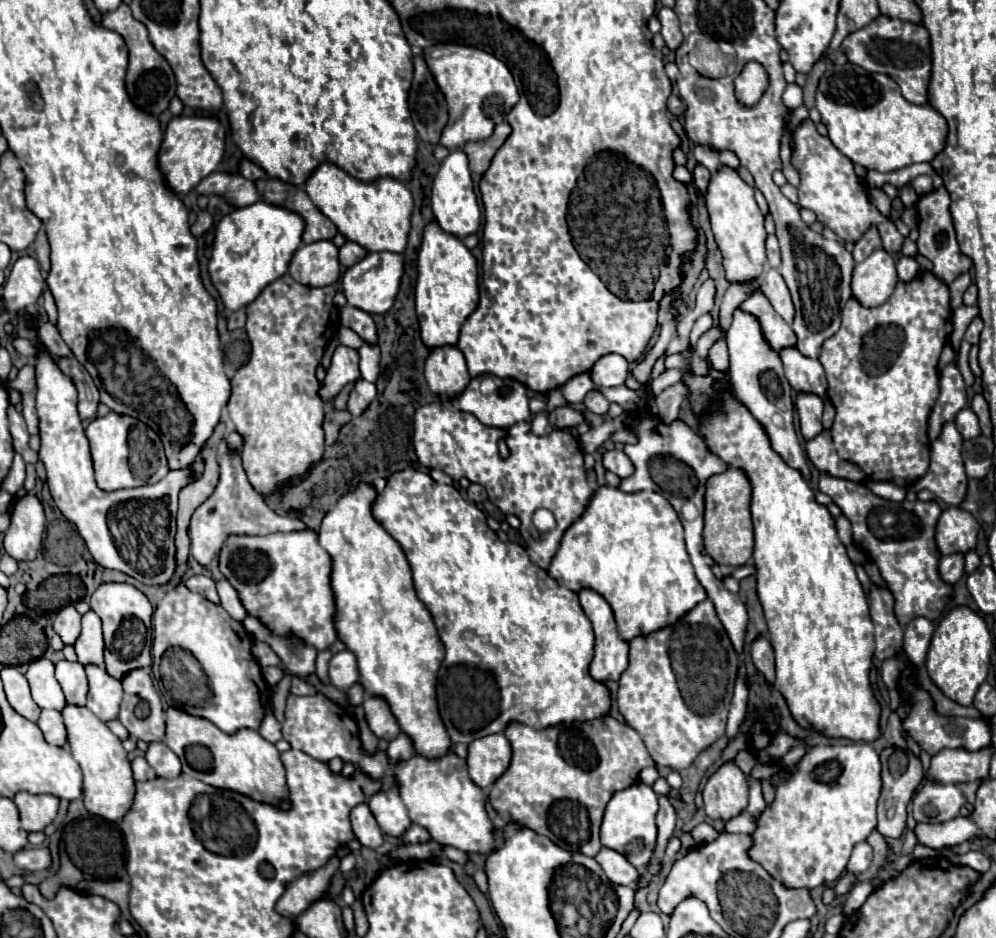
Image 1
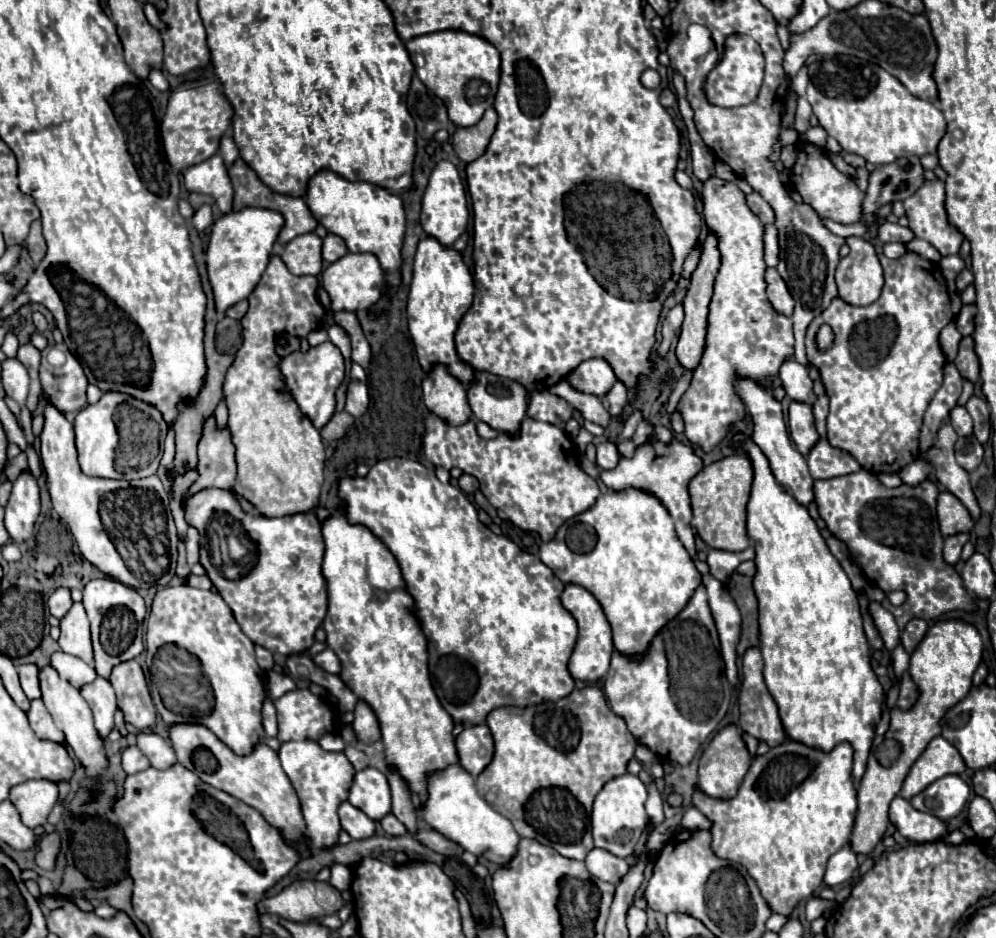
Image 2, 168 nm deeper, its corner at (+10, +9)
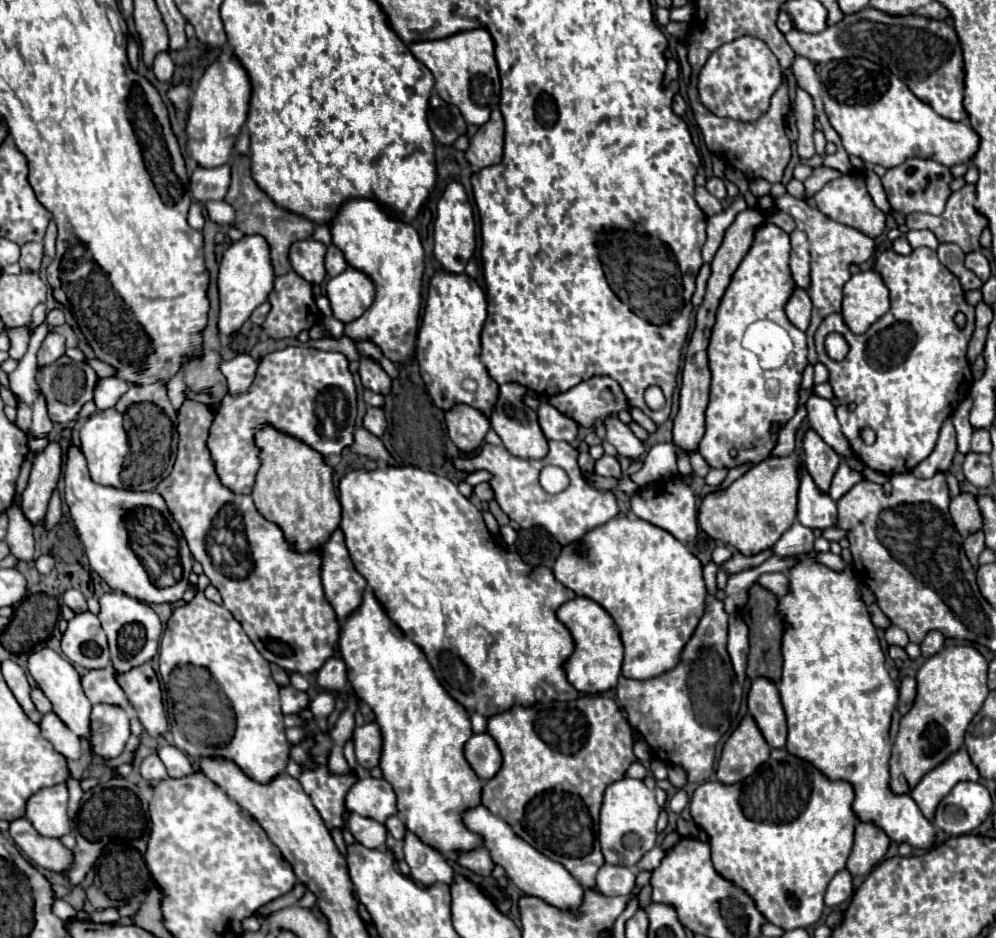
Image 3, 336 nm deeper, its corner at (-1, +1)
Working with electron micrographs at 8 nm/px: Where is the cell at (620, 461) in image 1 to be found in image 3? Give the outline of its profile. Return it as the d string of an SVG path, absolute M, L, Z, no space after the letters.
M603 454L599 460L595 460L595 474L619 478L619 476L621 476L621 466L619 466L617 458Z

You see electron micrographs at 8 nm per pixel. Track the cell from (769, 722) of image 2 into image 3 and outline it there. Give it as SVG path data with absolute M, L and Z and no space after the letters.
M757 678L749 692L749 712L771 748L785 748L787 724L779 690L767 678Z

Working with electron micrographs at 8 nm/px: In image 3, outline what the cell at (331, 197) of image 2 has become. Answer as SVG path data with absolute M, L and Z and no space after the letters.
M349 200L341 206L331 222L333 244L343 250L347 266L367 274L375 286L375 300L369 310L355 322L345 324L345 334L353 340L369 340L377 344L391 362L407 362L415 356L419 310L421 310L421 278L425 270L425 252L417 230L411 224L389 218L373 200Z

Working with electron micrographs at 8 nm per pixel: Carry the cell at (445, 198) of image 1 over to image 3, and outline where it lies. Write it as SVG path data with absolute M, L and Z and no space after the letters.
M451 182L437 206L437 220L435 220L435 258L443 270L451 274L461 274L473 256L475 250L475 220L471 212L469 198L459 182Z

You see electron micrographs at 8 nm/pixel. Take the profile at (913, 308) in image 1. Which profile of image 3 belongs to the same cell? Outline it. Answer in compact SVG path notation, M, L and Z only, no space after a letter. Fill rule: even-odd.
M915 248L909 256L899 256L893 250L887 250L877 258L875 270L883 272L885 286L891 294L891 310L885 316L881 316L865 334L859 336L847 328L841 314L831 314L819 326L815 334L815 346L819 362L823 362L829 368L829 384L833 388L835 398L839 400L837 418L843 434L851 442L855 456L869 468L891 476L899 472L911 472L921 460L925 460L931 454L941 424L955 412L955 406L959 406L959 402L969 394L973 374L967 360L967 344L975 328L975 308L965 302L959 278L939 262L935 250ZM957 312L963 312L967 316L965 328L959 328L955 324L953 318ZM831 332L841 334L849 344L849 354L841 362L831 360L825 352L825 336ZM867 426L873 428L877 434L877 442L873 446L867 446L859 438L859 432Z

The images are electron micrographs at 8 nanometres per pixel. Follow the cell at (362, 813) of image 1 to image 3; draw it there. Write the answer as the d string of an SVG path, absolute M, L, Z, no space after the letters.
M351 814L349 820L347 820L347 828L355 836L355 840L359 844L363 844L365 848L385 846L387 828L381 822L375 822L373 818L365 818L365 816L359 816L359 814Z

